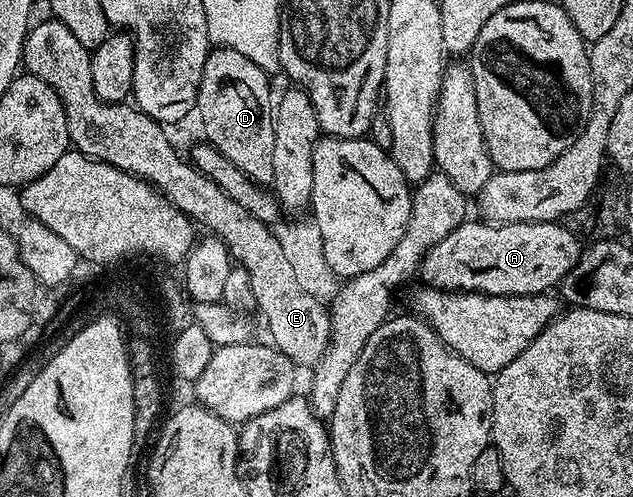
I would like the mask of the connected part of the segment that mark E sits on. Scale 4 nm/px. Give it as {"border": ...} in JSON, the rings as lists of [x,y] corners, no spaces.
{"border":[[[47,18],[33,25],[26,34],[26,41],[22,47],[22,64],[29,75],[40,78],[56,90],[56,94],[61,98],[62,105],[66,111],[66,121],[68,122],[68,134],[70,135],[71,145],[77,151],[83,152],[86,156],[94,160],[103,160],[120,170],[130,172],[133,176],[139,176],[147,184],[157,188],[162,195],[168,198],[180,211],[190,217],[197,225],[203,224],[207,228],[206,232],[219,237],[226,244],[231,257],[247,271],[248,278],[251,279],[252,293],[255,295],[257,311],[262,312],[266,319],[266,328],[272,336],[273,347],[279,349],[297,367],[307,368],[316,365],[326,352],[331,338],[331,320],[327,305],[318,301],[312,294],[299,283],[295,271],[288,261],[281,245],[271,232],[271,225],[260,222],[240,202],[228,198],[212,178],[208,178],[199,172],[193,164],[187,162],[180,153],[174,149],[172,141],[166,137],[167,129],[159,124],[157,120],[144,114],[133,103],[123,102],[117,104],[103,103],[99,100],[96,90],[93,89],[92,82],[92,62],[91,49],[80,46],[76,42],[72,30],[64,26],[60,21]]]}

